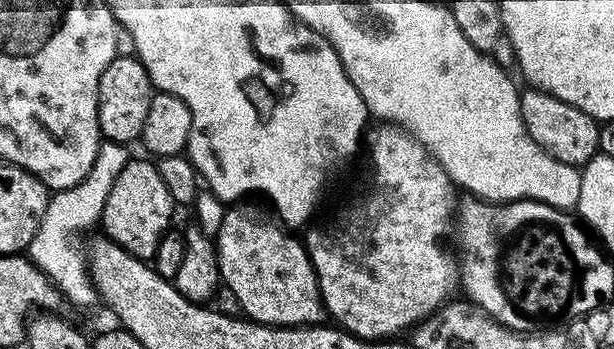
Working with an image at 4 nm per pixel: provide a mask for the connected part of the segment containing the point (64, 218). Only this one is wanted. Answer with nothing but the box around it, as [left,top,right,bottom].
[28,140,130,308]

